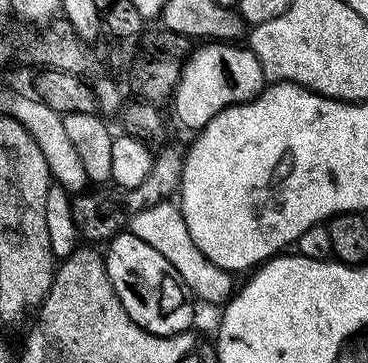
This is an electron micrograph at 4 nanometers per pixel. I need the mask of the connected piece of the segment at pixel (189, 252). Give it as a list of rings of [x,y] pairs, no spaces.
[[[176,202],[156,203],[139,213],[129,215],[127,221],[129,221],[127,230],[132,235],[139,237],[139,241],[147,241],[147,245],[151,245],[151,249],[163,253],[163,257],[167,257],[167,261],[171,261],[171,265],[175,265],[175,273],[179,273],[179,277],[183,277],[190,292],[200,302],[202,299],[205,303],[221,305],[234,294],[234,276],[230,272],[219,270],[215,264],[207,261],[207,257],[203,257],[199,245],[195,245],[195,241],[191,241],[191,233],[187,229],[185,215]]]

